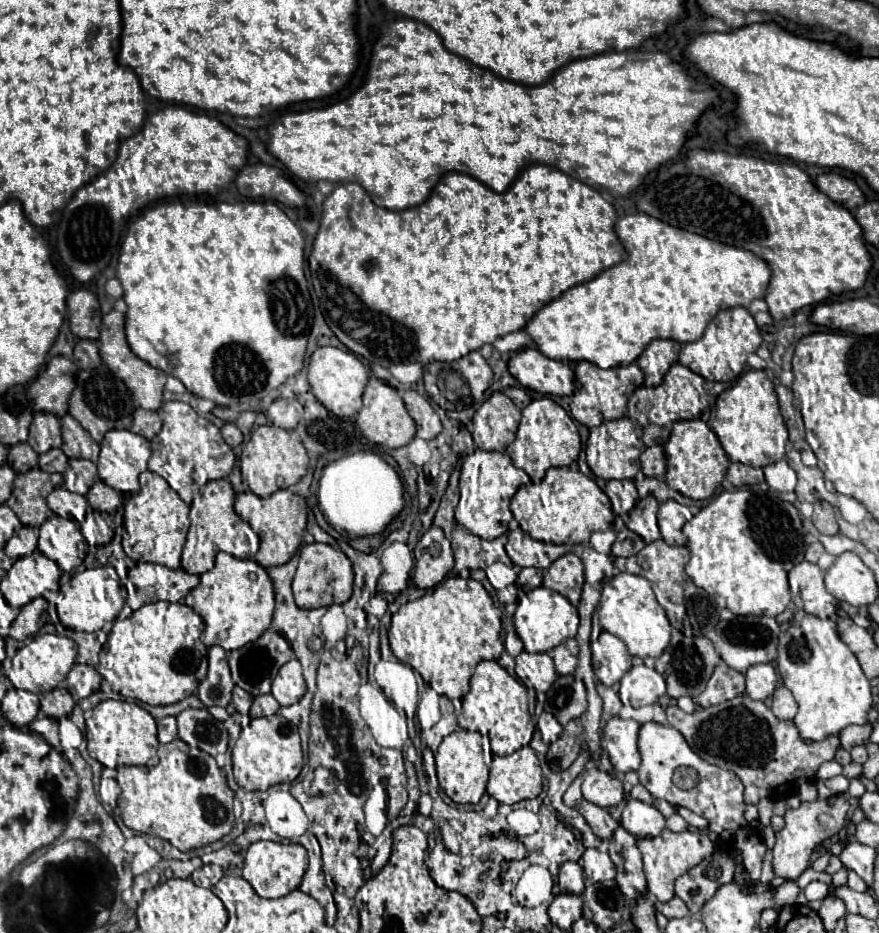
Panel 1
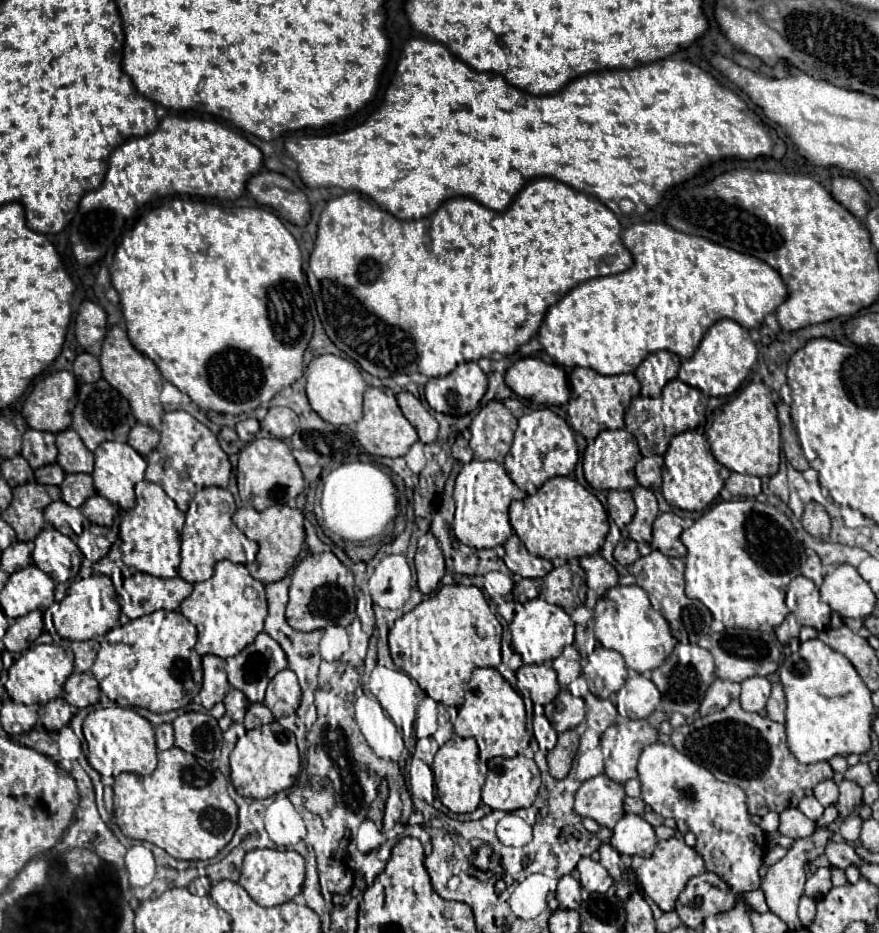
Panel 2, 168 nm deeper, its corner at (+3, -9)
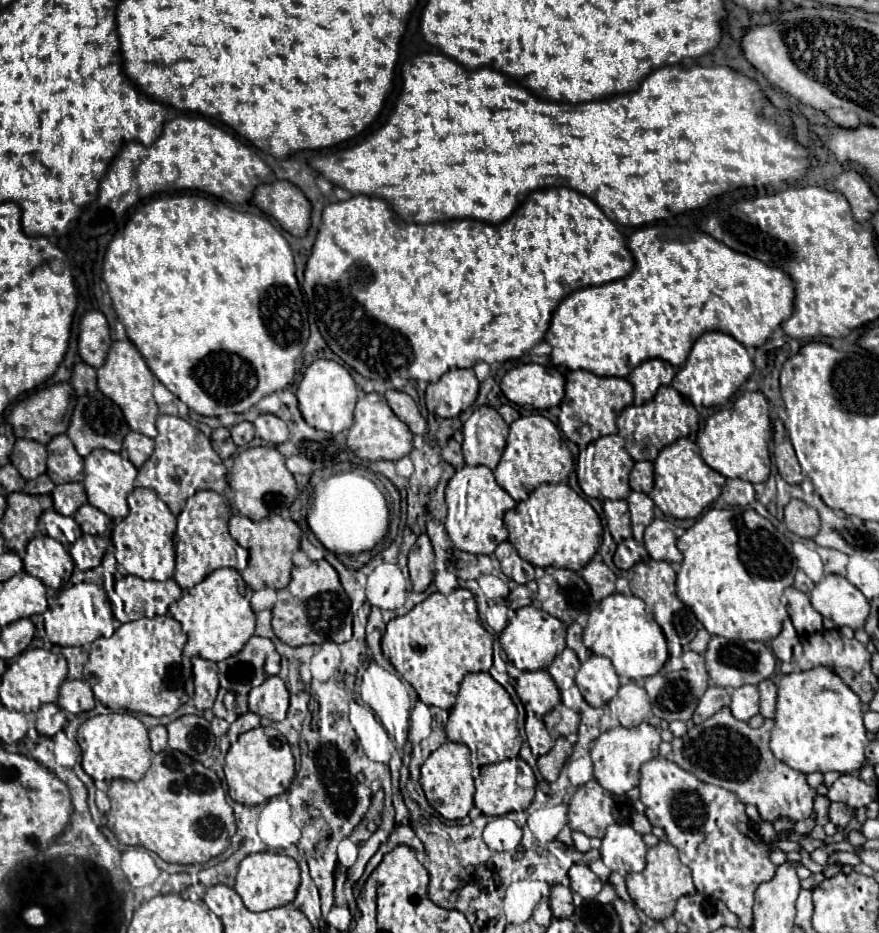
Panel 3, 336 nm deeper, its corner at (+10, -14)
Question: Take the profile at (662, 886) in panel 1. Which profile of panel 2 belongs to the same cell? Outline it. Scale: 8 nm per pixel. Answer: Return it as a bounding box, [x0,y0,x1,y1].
[631,837,705,911]

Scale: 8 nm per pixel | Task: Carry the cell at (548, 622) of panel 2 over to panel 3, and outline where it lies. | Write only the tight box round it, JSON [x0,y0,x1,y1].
[500,606,566,670]

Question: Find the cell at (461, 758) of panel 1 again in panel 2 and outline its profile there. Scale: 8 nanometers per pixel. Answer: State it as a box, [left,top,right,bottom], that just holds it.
[431,737,488,813]

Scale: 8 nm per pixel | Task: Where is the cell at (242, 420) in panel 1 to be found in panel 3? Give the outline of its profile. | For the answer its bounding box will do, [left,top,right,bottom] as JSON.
[230,422,254,448]

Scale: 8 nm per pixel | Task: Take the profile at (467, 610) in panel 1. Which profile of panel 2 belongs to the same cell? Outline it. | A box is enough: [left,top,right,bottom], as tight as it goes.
[389,585,501,707]

